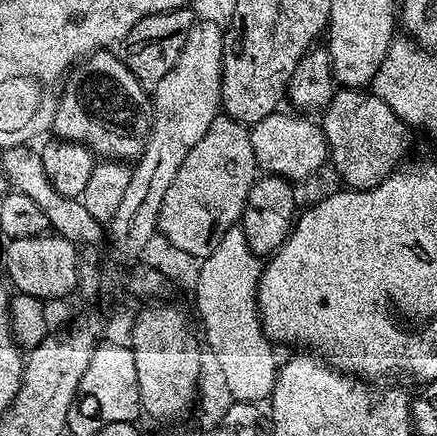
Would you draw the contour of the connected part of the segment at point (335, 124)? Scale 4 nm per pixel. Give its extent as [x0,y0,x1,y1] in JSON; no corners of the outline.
[319,89,410,191]

